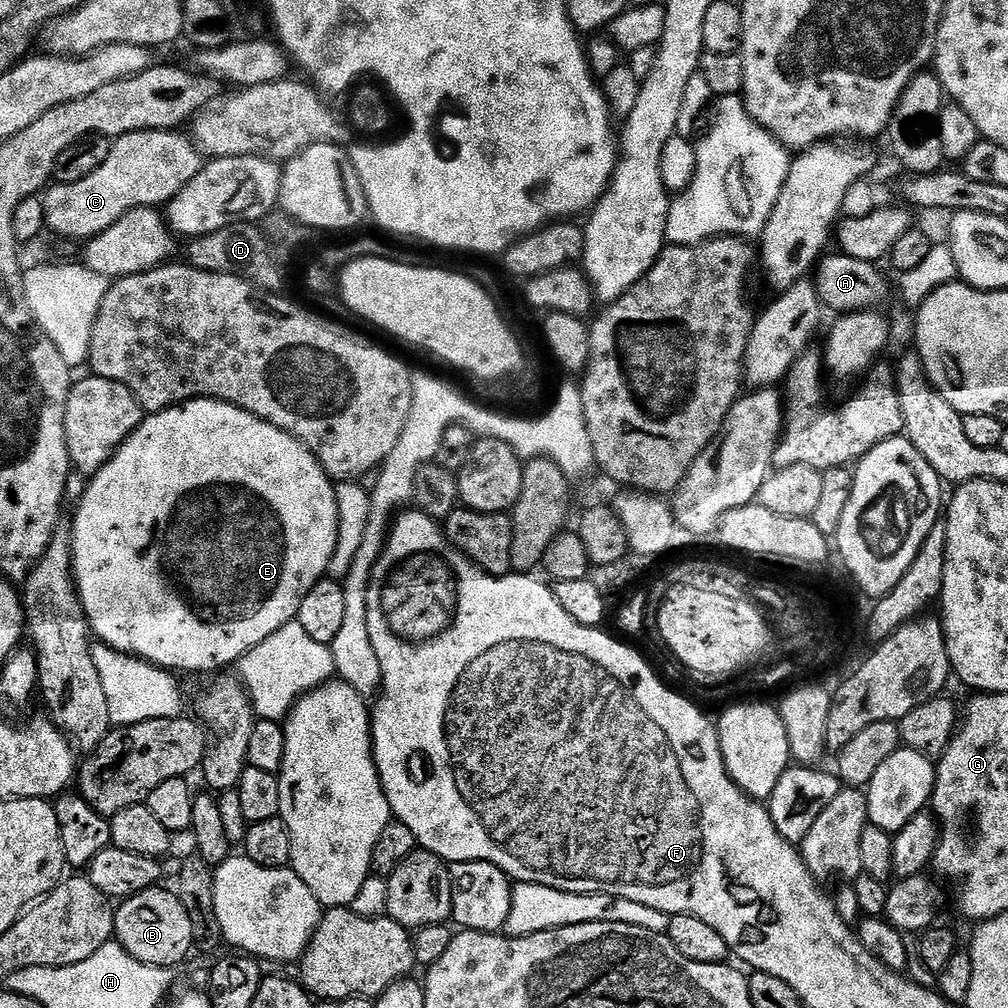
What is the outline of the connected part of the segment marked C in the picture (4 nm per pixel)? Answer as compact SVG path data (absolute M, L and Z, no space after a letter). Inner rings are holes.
M161 130L159 132L131 132L125 136L118 136L112 140L110 158L94 170L82 182L70 182L69 184L53 183L43 193L44 201L44 227L49 233L61 236L64 240L80 240L87 242L102 230L110 230L118 218L122 218L127 212L135 208L156 208L167 205L168 201L175 198L194 177L199 174L206 163L205 157L199 148L187 135L179 136L176 130Z

